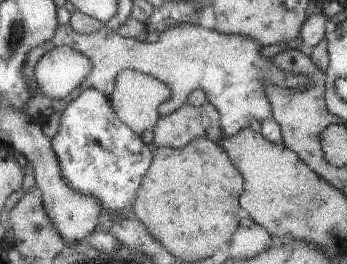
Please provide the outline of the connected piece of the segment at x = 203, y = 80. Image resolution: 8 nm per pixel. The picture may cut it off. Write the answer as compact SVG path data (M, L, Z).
M68 23L57 27L53 40L34 48L28 56L25 66L25 76L30 84L35 82L35 71L39 61L48 52L60 46L68 46L84 54L93 65L91 74L85 82L72 92L66 99L55 99L44 95L36 89L24 112L37 122L42 122L54 116L54 113L64 112L69 105L76 101L80 93L96 89L110 97L117 88L117 79L126 69L136 70L168 85L173 98L162 104L159 109L161 116L177 112L189 97L198 90L202 90L208 101L218 110L220 125L224 137L237 136L242 130L249 128L250 118L258 122L273 118L273 107L269 98L263 93L264 85L276 85L279 88L297 89L305 85L313 85L310 79L301 74L293 74L278 68L272 58L262 56L264 47L259 41L241 35L220 33L215 29L206 30L199 25L178 25L159 34L156 43L150 43L131 37L122 37L117 32L102 30L91 34L78 33Z

